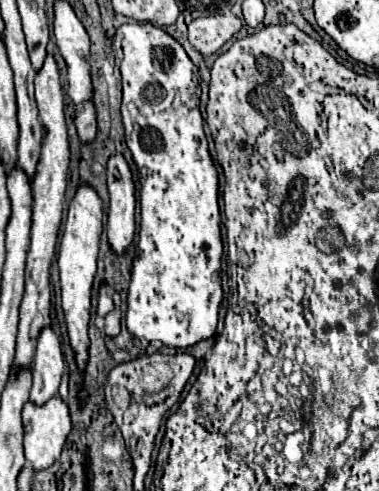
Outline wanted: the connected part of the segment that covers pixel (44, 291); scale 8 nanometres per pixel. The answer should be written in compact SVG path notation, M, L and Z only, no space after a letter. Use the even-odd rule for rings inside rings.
M48 52L46 62L42 64L42 70L36 72L34 78L36 84L36 106L38 106L38 118L42 124L42 150L40 160L36 166L36 174L32 178L32 232L30 232L30 248L28 248L28 264L26 264L26 292L20 306L20 326L18 326L18 344L16 344L16 358L14 368L18 366L30 366L38 334L44 326L50 324L50 262L54 258L56 250L56 238L58 228L62 220L62 206L64 206L64 192L66 192L66 174L70 164L70 146L68 146L68 134L66 134L66 122L64 122L64 92L58 82L58 66L54 56Z

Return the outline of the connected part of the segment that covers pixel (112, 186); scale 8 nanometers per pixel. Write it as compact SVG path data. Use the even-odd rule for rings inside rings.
M114 154L108 158L106 176L110 194L108 226L106 226L108 242L114 252L122 254L134 238L134 208L136 208L134 180L124 156Z

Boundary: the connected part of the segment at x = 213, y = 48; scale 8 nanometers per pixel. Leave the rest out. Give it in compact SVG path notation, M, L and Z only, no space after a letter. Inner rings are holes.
M214 14L192 20L188 24L188 40L202 54L210 56L218 52L236 32L242 28L242 20L234 14Z

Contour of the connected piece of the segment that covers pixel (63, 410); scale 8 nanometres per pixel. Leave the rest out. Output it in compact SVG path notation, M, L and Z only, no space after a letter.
M58 394L54 398L50 398L50 402L46 402L46 406L34 406L34 402L26 402L24 410L22 410L22 422L24 422L24 454L26 454L26 462L34 468L34 470L42 470L54 464L54 460L60 456L66 436L72 428L72 420L70 420L70 410L64 398L60 398Z

